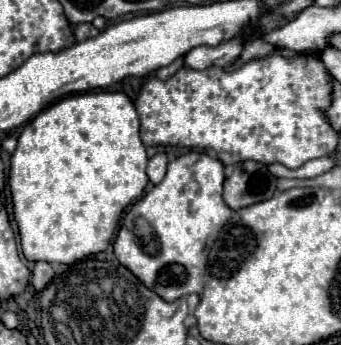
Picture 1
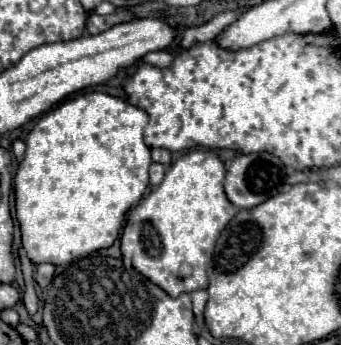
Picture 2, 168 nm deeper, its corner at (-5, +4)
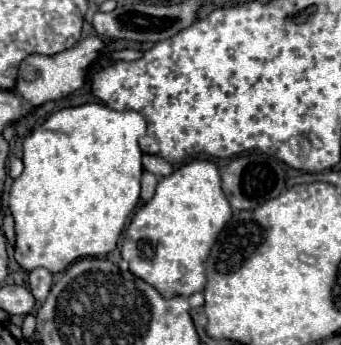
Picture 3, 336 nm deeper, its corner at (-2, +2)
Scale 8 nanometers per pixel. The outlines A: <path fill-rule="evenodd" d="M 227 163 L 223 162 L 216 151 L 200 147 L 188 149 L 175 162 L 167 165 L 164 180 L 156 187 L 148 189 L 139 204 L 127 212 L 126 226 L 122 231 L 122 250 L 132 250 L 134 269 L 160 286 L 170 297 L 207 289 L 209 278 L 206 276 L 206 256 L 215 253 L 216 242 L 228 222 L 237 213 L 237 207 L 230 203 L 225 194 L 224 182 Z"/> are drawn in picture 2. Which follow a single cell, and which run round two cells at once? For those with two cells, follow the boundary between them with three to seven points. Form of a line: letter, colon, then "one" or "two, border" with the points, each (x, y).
A: one

